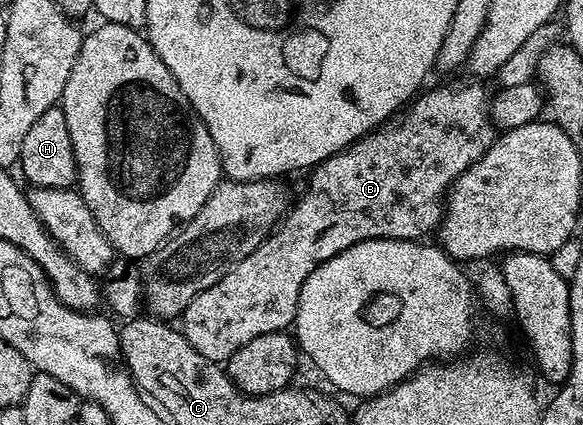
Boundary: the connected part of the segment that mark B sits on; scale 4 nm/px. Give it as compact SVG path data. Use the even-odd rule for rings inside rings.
M465 80L458 81L455 85L442 85L439 89L427 88L425 91L419 92L413 102L407 104L404 111L399 112L389 123L375 129L372 133L366 134L365 137L361 137L360 140L349 145L347 149L332 155L327 161L321 161L319 165L315 165L313 169L309 170L310 186L299 195L298 202L295 205L293 202L287 208L285 217L282 218L274 232L262 240L260 245L256 247L256 251L252 251L252 255L240 259L240 263L233 265L221 279L216 283L212 283L212 287L200 291L200 295L192 298L188 303L188 307L182 312L180 318L181 331L188 339L188 343L192 343L192 347L196 347L196 351L200 351L200 355L204 355L204 359L225 363L232 355L236 355L236 351L240 351L240 347L244 347L244 343L248 343L251 339L256 339L260 335L281 333L289 330L294 324L294 316L298 310L298 300L300 299L300 287L304 287L304 279L308 279L308 275L312 275L312 271L320 263L328 263L328 259L340 255L340 251L346 251L348 247L352 247L356 243L364 243L368 239L417 241L429 238L426 236L429 233L431 236L437 230L442 223L444 198L450 192L450 184L473 161L480 159L480 155L484 155L484 151L488 151L488 147L494 142L496 136L496 126L490 119L491 94L486 94L486 89L482 86L485 84L481 80Z

